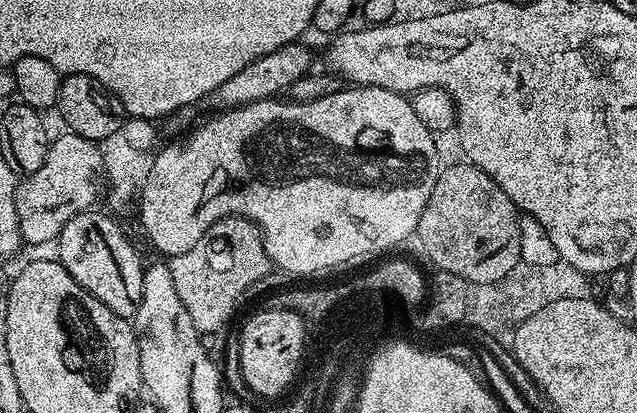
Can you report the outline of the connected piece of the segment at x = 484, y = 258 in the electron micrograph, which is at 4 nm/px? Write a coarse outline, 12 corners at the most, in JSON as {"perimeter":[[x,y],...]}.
{"perimeter":[[476,165],[440,172],[417,238],[436,270],[496,283],[521,216]]}

